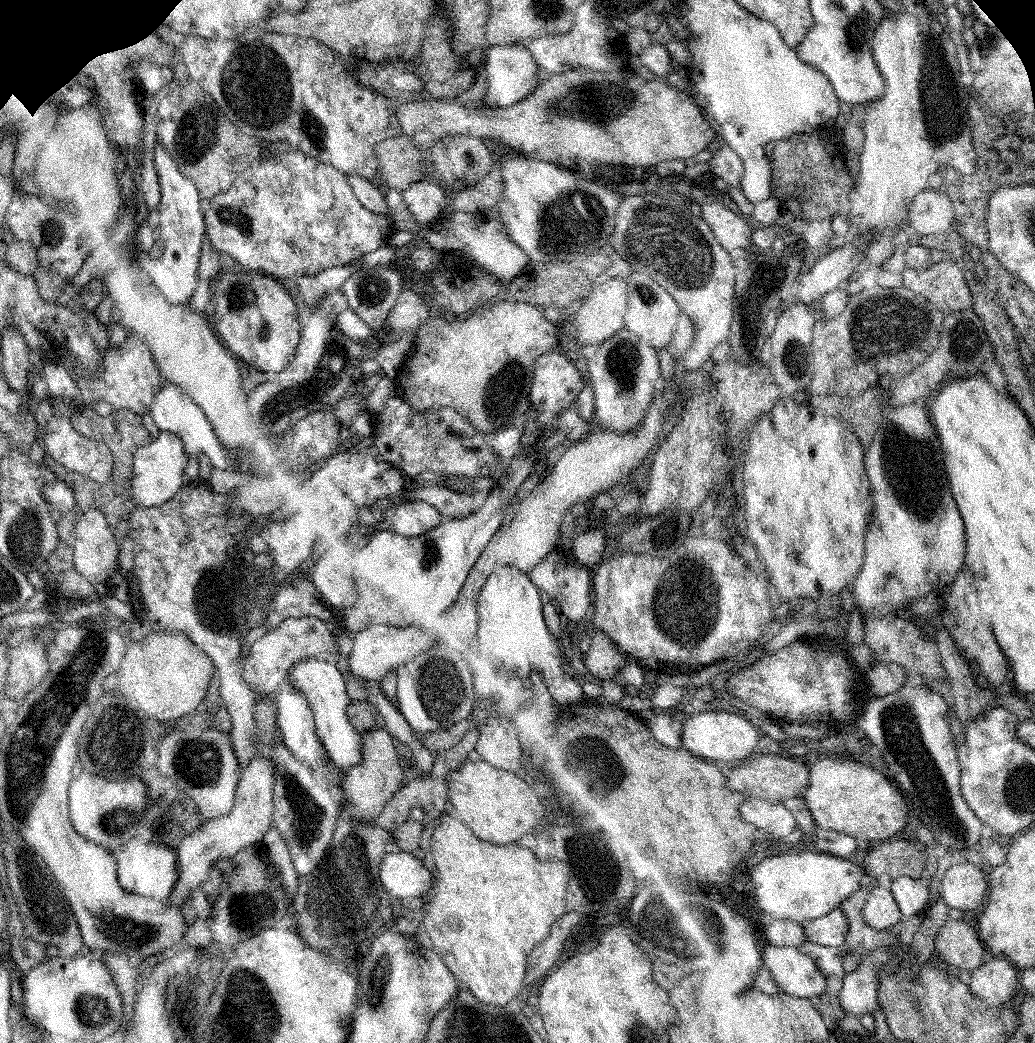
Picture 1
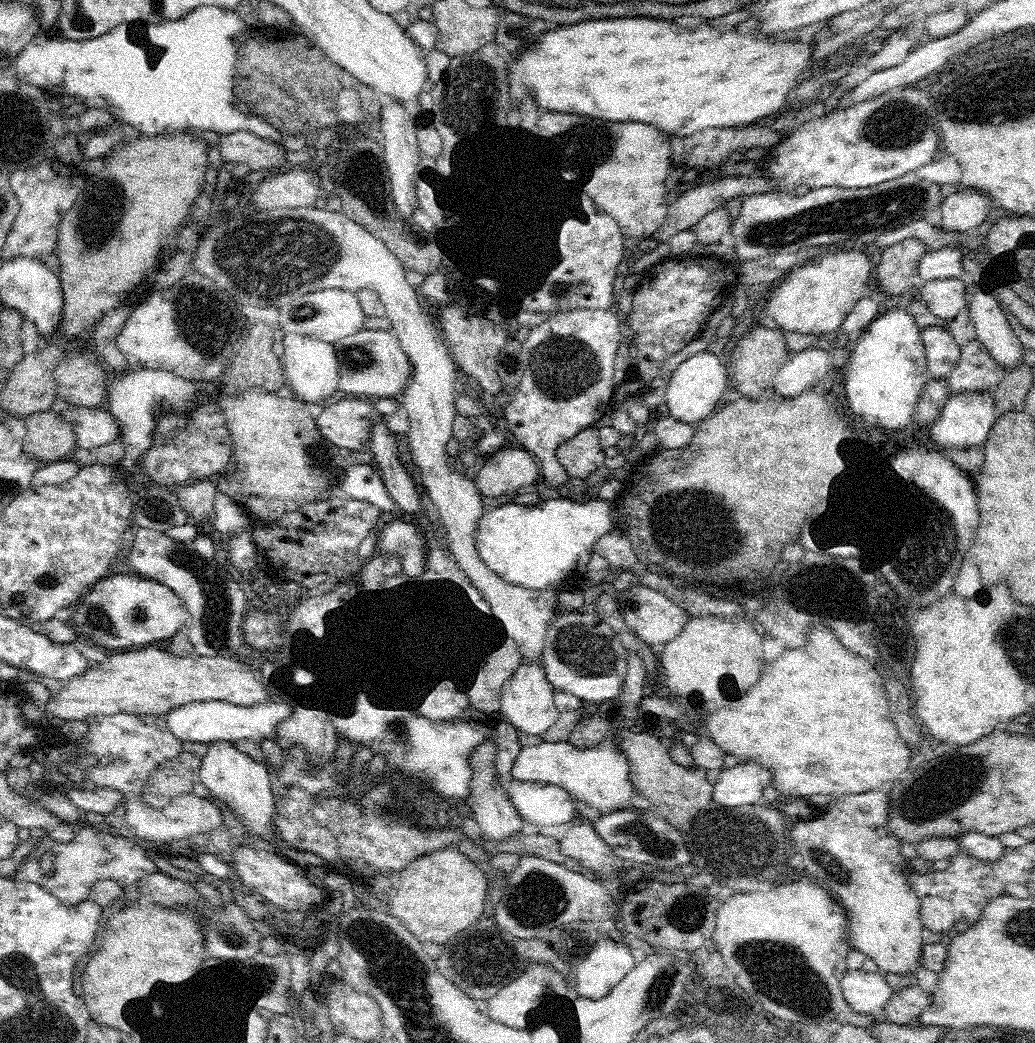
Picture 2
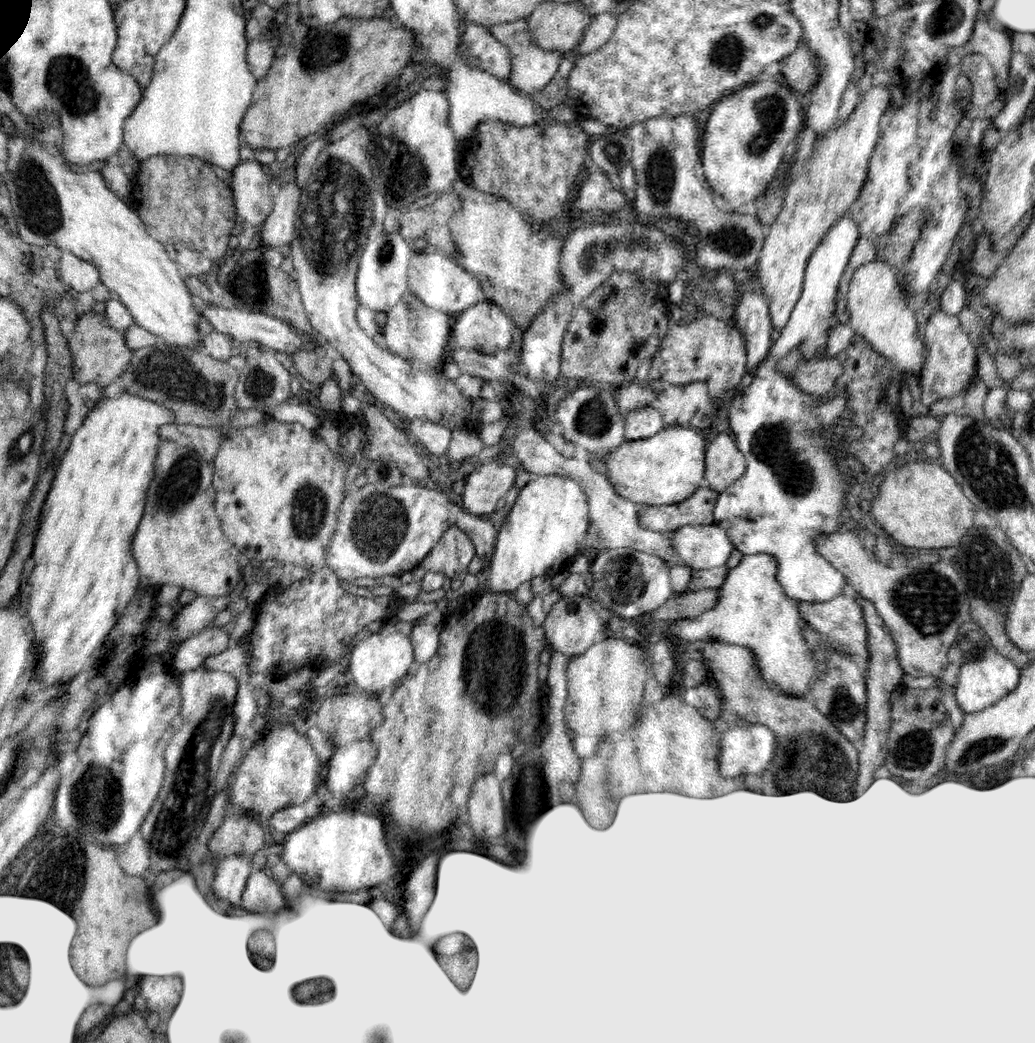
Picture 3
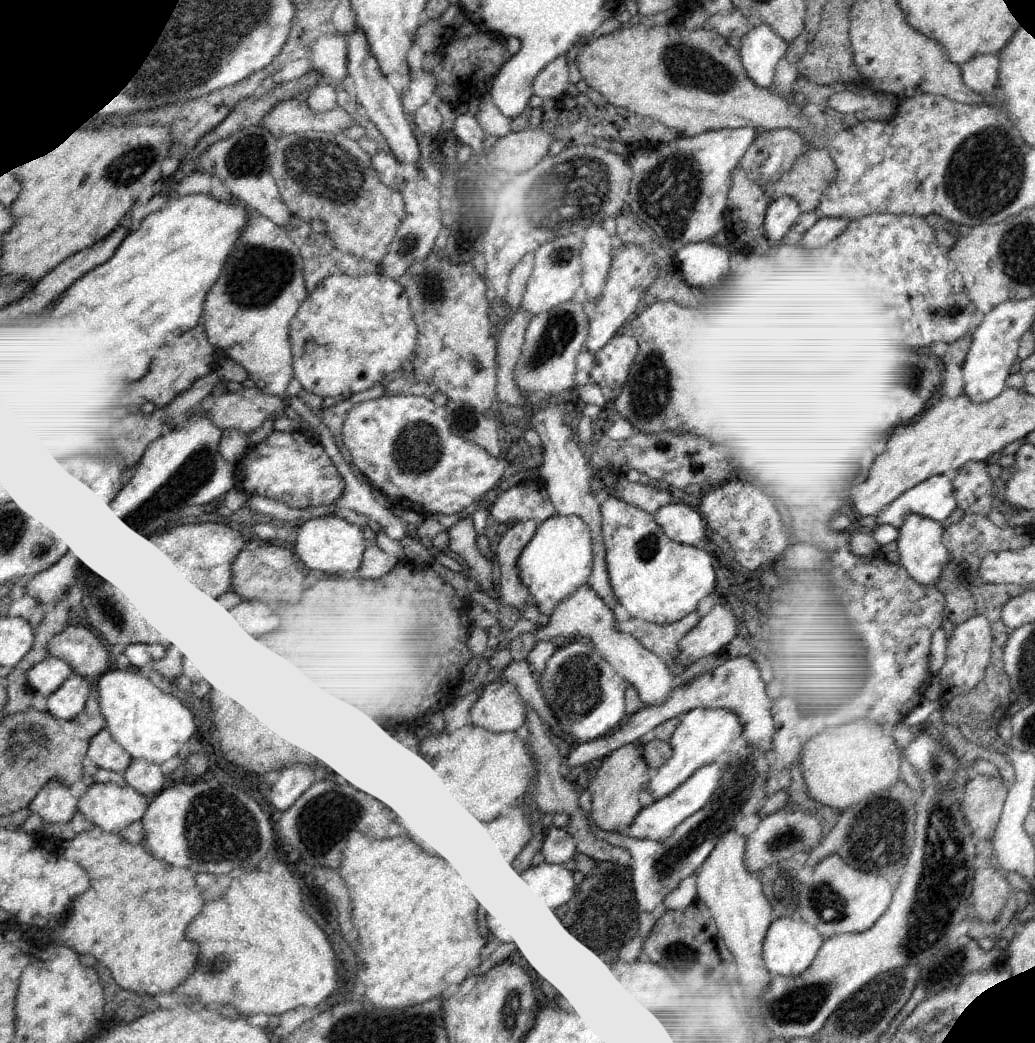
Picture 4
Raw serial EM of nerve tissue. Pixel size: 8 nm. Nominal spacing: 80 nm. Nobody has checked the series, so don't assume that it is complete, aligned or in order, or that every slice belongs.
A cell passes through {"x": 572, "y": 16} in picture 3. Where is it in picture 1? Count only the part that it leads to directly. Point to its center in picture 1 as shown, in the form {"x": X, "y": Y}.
{"x": 401, "y": 164}

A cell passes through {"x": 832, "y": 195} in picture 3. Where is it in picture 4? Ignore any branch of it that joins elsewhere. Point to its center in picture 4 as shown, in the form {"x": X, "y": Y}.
{"x": 958, "y": 431}

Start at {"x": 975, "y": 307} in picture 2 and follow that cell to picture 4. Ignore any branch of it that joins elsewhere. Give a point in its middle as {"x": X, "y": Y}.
{"x": 55, "y": 802}

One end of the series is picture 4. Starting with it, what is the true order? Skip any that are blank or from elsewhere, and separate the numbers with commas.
4, 1, 2, 3

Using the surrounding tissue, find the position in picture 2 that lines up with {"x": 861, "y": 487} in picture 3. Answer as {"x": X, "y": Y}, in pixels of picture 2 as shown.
{"x": 426, "y": 839}

